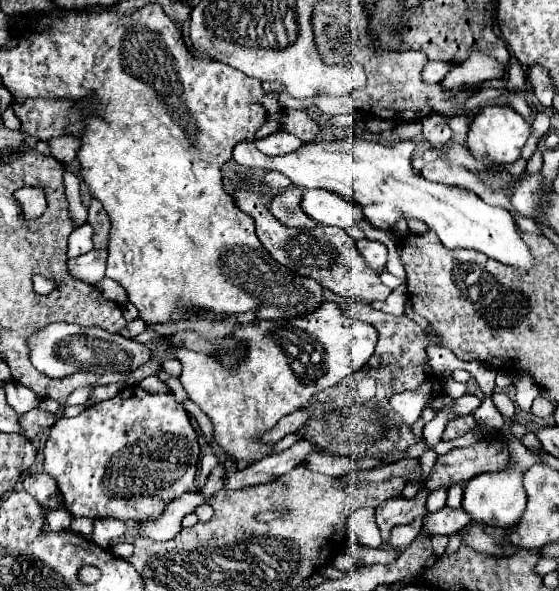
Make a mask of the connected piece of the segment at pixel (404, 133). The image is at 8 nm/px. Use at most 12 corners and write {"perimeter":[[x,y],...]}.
{"perimeter":[[401,122],[392,135],[402,140],[421,133],[421,122]]}

